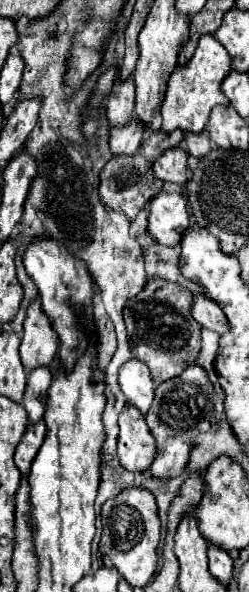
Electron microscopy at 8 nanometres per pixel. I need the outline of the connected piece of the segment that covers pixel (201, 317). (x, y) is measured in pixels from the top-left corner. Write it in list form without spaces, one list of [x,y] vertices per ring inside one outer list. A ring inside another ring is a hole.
[[[194,295],[194,303],[190,307],[192,317],[204,327],[204,329],[214,329],[216,333],[226,333],[228,325],[226,325],[226,317],[222,313],[222,309],[208,299],[206,295]]]

